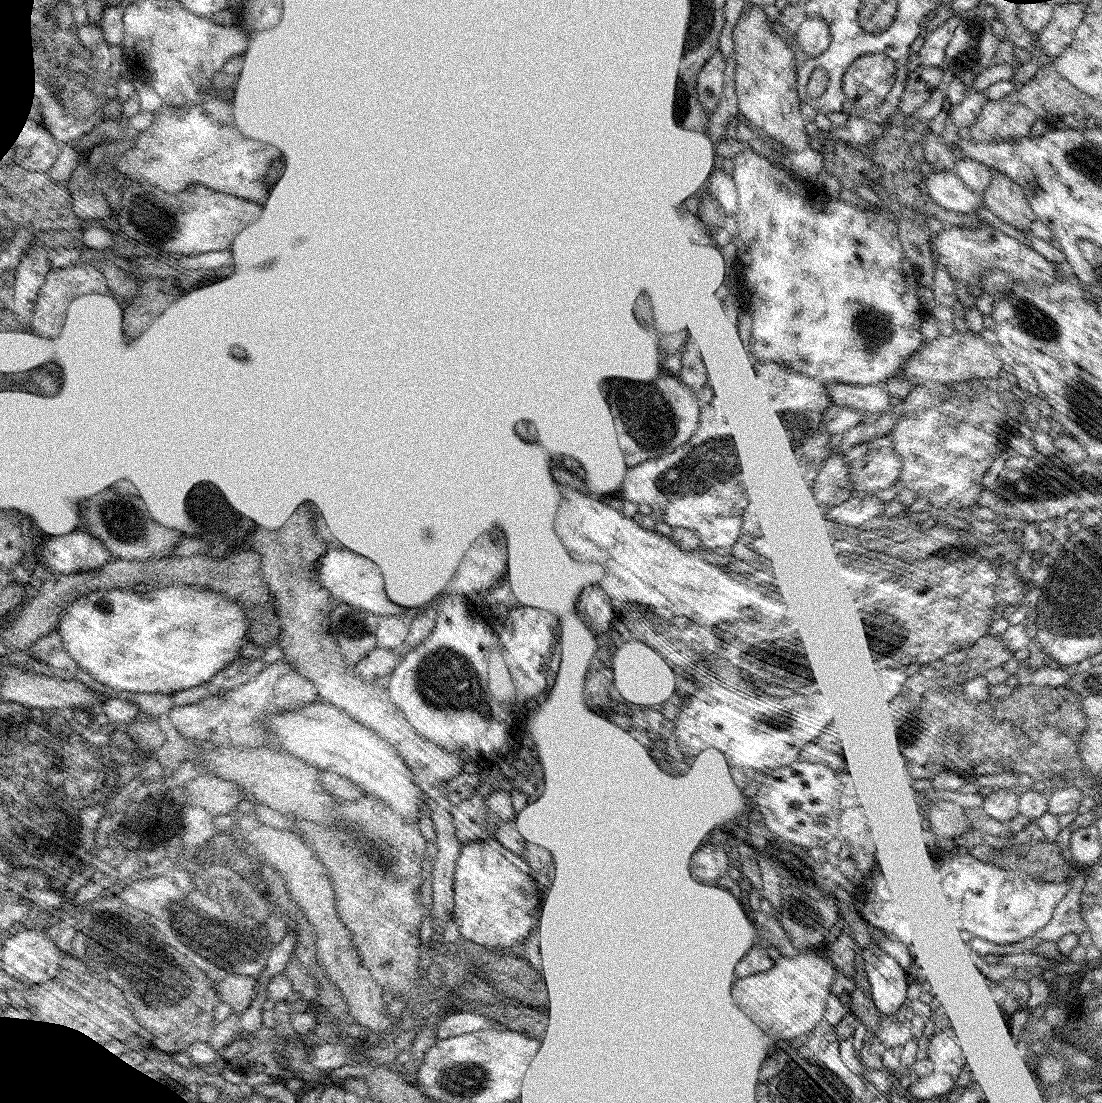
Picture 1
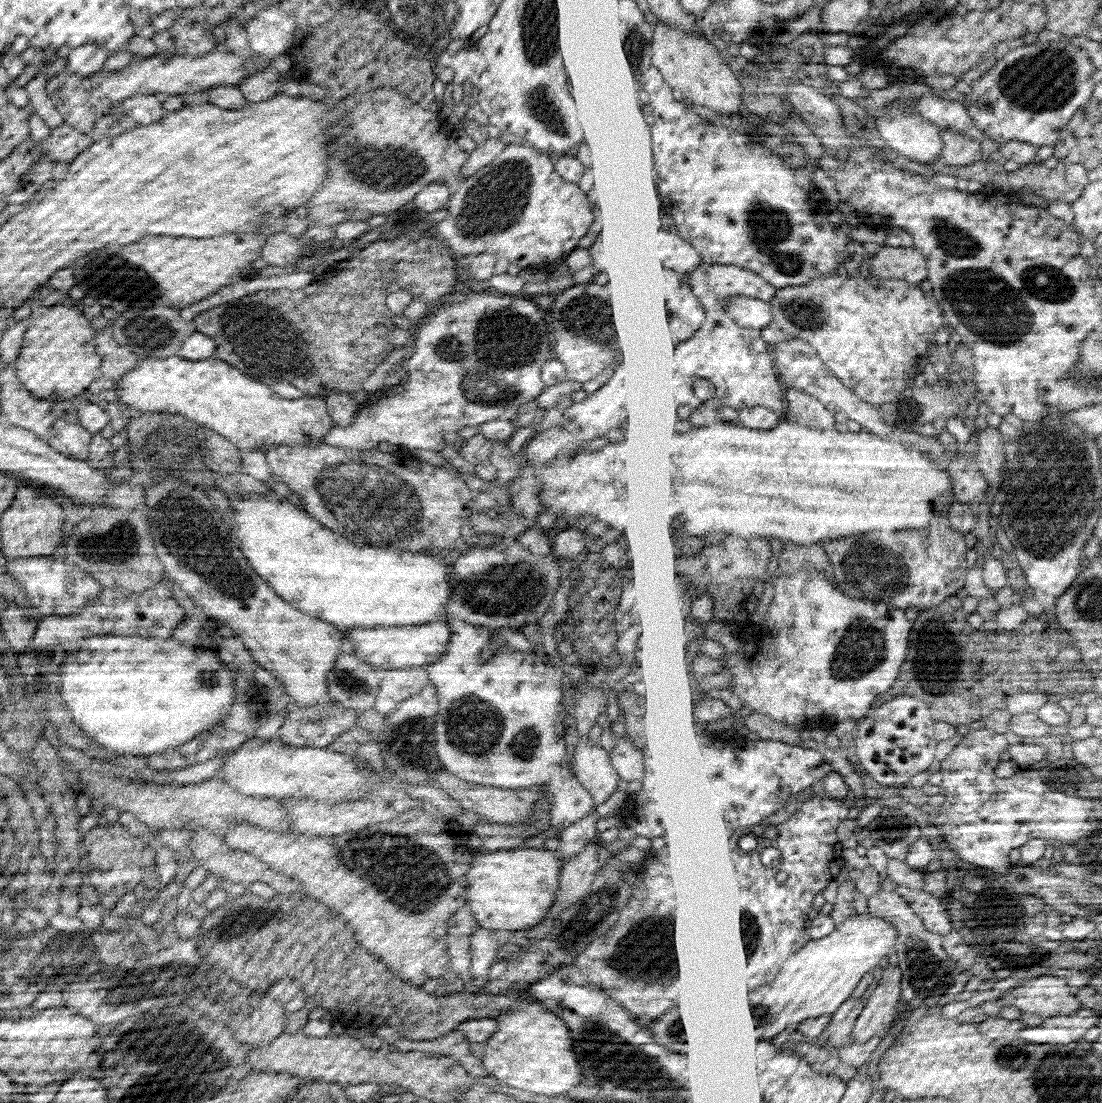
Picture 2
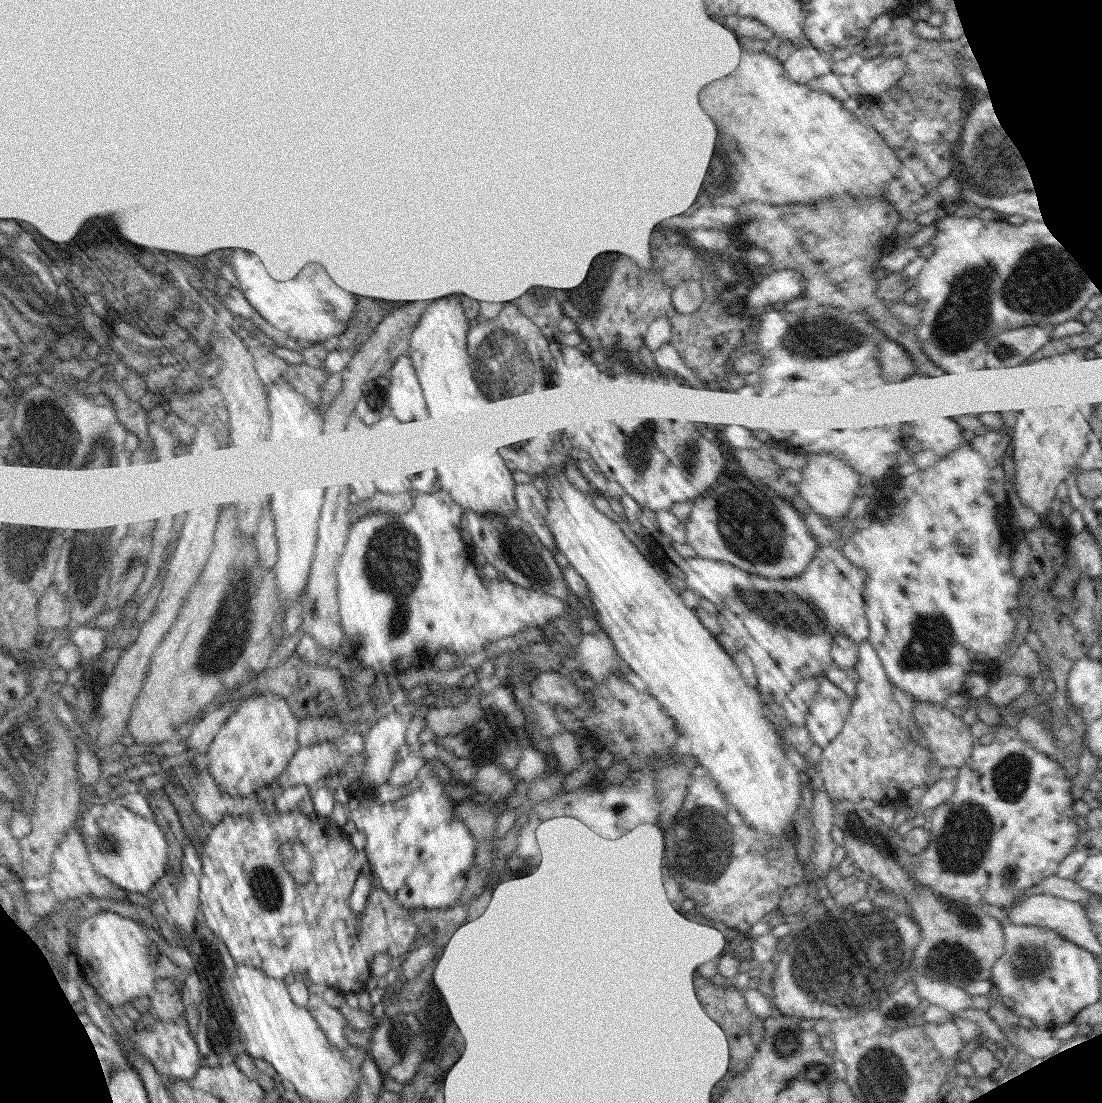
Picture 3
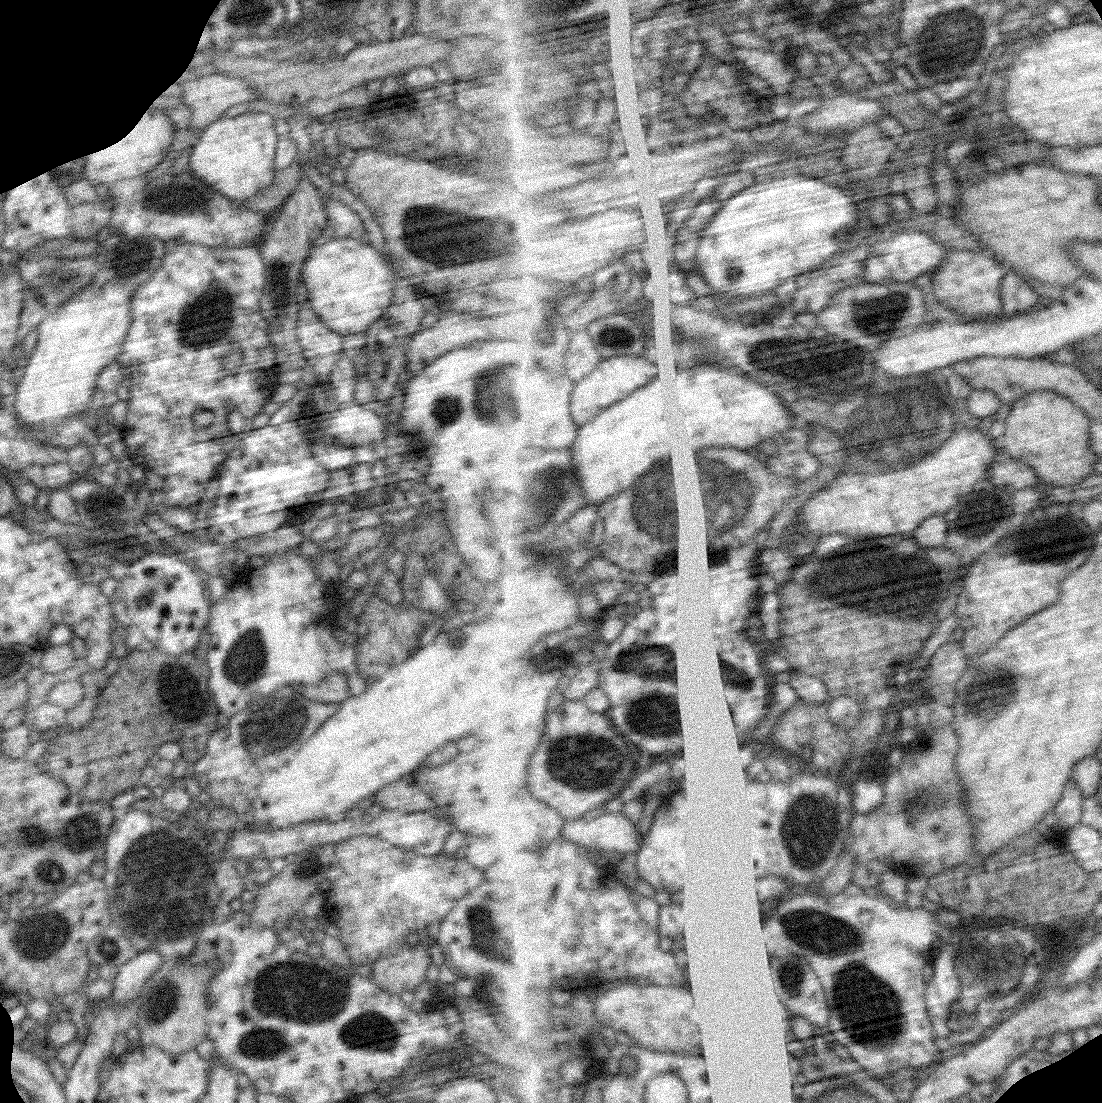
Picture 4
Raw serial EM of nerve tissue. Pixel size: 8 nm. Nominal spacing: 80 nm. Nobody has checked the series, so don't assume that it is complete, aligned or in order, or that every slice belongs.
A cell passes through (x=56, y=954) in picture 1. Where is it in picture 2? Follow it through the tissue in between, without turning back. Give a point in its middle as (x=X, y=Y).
(x=82, y=1102)

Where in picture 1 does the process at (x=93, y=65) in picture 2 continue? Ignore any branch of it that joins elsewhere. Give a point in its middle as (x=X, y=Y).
(x=202, y=0)

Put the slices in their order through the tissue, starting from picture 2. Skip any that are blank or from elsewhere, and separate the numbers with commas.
2, 4, 3, 1

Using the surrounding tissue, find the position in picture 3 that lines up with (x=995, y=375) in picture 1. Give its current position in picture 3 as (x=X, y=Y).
(x=939, y=762)

